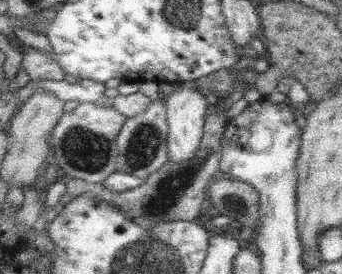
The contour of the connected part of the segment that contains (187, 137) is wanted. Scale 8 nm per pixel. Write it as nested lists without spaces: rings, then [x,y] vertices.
[[[180,80],[171,82],[173,85],[181,85],[179,90],[175,90],[169,95],[162,95],[164,106],[166,107],[166,120],[168,123],[167,150],[169,150],[169,161],[187,162],[195,156],[200,139],[204,134],[205,111],[208,103],[205,101],[205,92],[194,89],[187,83]]]

